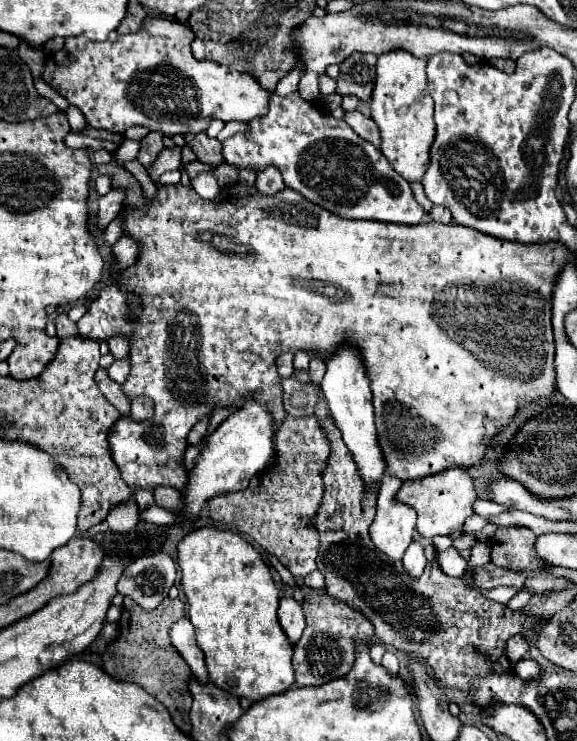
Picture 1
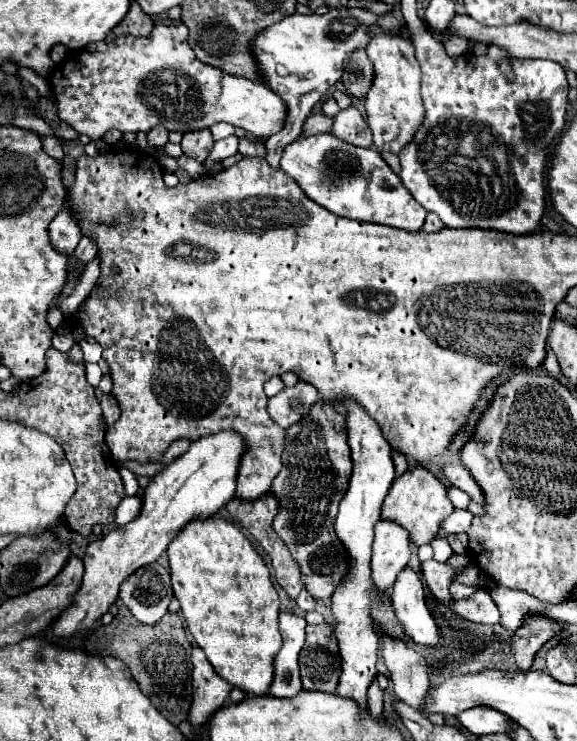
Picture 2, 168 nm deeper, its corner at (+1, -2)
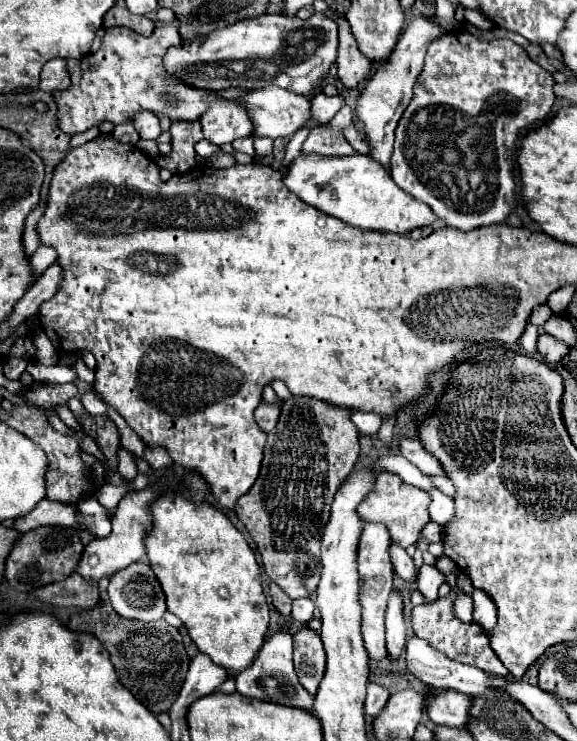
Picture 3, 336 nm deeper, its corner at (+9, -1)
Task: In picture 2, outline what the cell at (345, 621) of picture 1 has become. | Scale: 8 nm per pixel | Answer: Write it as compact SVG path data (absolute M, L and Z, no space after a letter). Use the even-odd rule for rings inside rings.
M308 626L306 644L300 652L300 674L304 690L334 692L334 684L338 684L338 672L338 648L320 646L320 626Z

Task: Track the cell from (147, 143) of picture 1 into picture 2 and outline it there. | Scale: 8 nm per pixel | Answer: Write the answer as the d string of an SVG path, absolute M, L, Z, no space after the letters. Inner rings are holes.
M154 126L150 132L148 132L148 144L150 146L164 146L168 142L168 130L164 126Z

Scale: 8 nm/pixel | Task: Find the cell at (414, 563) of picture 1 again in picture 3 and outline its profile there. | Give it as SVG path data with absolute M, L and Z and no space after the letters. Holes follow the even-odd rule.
M392 589L386 609L386 649L390 653L390 659L398 659L406 647L408 639L408 627L404 617L404 597L402 591Z

